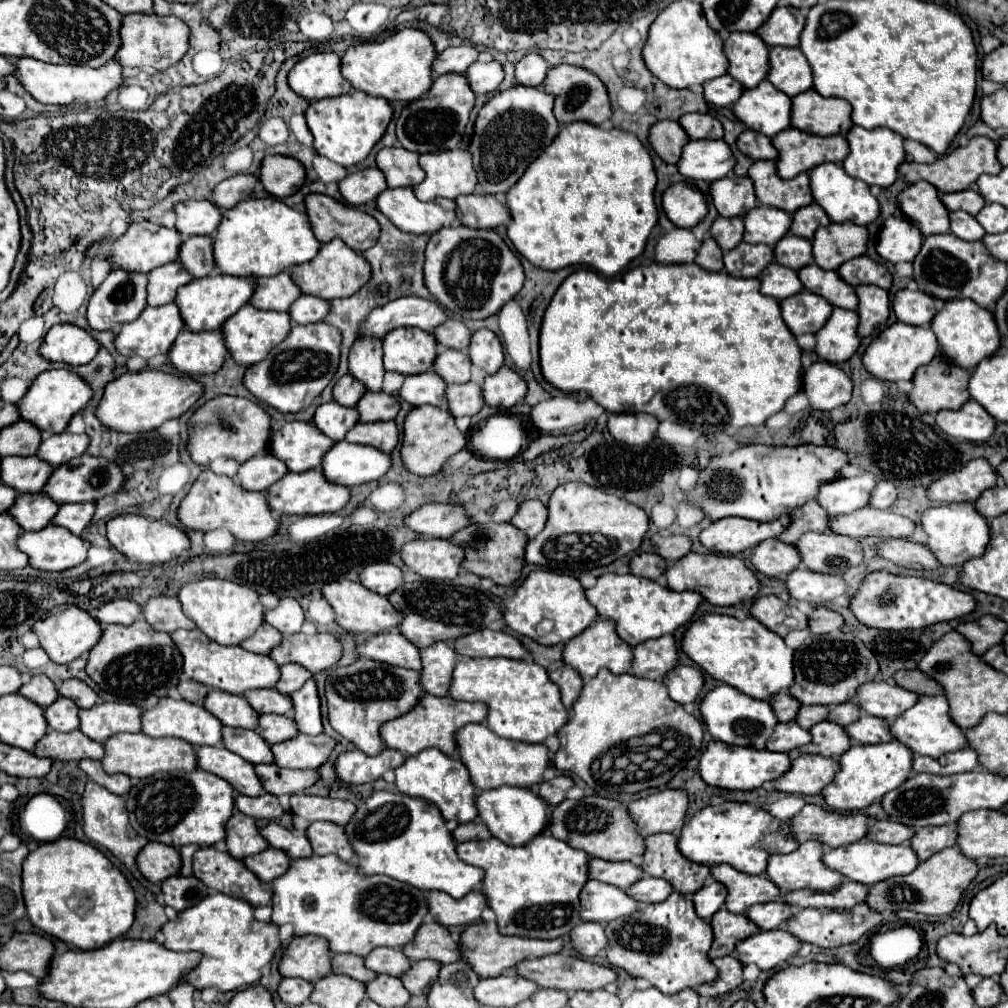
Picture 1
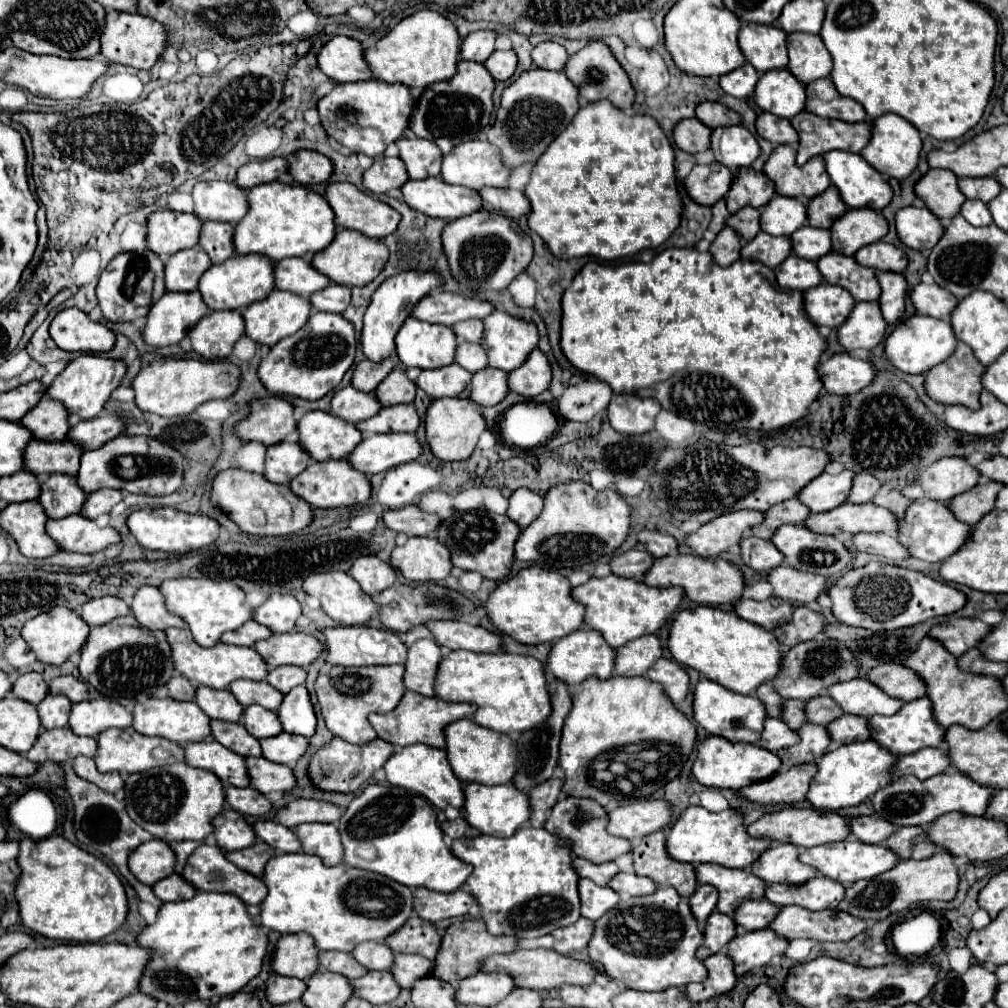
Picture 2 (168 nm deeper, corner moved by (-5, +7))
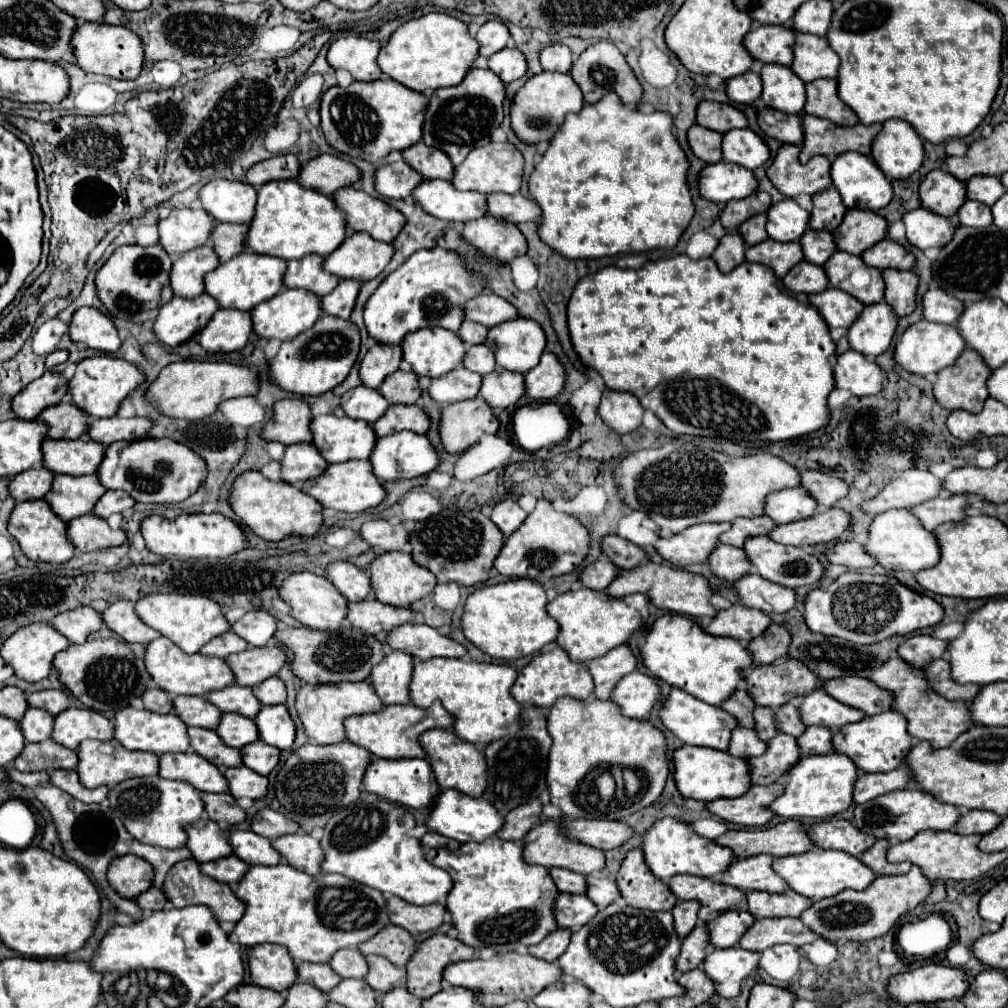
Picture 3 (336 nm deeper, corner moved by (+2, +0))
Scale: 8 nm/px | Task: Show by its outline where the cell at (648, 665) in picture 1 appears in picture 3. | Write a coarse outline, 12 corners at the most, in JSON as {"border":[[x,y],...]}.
{"border":[[628,646],[586,664],[594,696],[610,698],[610,688],[632,670],[636,658]]}

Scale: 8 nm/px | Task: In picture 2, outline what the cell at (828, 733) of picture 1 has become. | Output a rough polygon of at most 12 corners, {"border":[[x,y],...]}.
{"border":[[805,723],[797,745],[777,751],[783,769],[815,763],[831,747],[829,729]]}

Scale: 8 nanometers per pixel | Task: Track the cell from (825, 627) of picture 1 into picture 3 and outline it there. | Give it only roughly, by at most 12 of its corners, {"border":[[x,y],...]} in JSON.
{"border":[[780,624],[746,644],[754,666],[786,656],[790,634]]}

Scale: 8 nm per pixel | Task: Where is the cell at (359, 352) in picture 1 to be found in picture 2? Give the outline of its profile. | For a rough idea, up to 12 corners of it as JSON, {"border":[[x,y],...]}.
{"border":[[437,273],[389,277],[365,313],[361,349],[369,361],[395,351],[411,307],[437,291]]}

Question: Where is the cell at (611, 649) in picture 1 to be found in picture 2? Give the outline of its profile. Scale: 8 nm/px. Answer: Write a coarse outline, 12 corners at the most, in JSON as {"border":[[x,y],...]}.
{"border":[[597,629],[553,645],[547,669],[569,685],[613,675],[615,649]]}

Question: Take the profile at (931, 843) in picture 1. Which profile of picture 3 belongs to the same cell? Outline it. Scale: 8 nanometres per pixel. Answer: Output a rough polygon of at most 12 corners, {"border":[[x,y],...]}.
{"border":[[888,840],[862,854],[876,876],[906,874],[912,864],[890,864],[886,860]]}

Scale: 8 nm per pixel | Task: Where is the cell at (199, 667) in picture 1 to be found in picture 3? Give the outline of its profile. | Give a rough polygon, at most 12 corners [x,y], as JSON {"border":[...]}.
{"border":[[164,636],[144,666],[168,694],[204,696],[234,682],[216,656],[182,652]]}

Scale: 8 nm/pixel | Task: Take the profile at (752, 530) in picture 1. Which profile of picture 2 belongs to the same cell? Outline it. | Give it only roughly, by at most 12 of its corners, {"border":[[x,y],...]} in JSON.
{"border":[[733,511],[687,535],[701,557],[719,557],[763,519]]}

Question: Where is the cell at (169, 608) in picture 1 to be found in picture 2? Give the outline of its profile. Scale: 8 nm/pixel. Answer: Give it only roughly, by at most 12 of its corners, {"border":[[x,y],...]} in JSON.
{"border":[[141,587],[131,613],[151,631],[185,627],[159,587]]}

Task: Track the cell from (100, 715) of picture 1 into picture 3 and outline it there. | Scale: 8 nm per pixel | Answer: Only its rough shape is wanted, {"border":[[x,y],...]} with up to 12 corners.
{"border":[[68,708],[54,718],[52,740],[76,750],[86,738],[110,740],[112,722]]}

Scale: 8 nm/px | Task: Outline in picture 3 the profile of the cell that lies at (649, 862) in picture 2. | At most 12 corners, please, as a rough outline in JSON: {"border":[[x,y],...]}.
{"border":[[640,848],[622,860],[616,884],[626,904],[672,910],[678,902],[650,876]]}

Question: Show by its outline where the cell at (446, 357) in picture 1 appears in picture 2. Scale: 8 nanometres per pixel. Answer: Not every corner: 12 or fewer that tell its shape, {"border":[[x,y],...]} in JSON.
{"border":[[461,343],[455,363],[469,373],[487,367],[487,355],[479,343]]}

